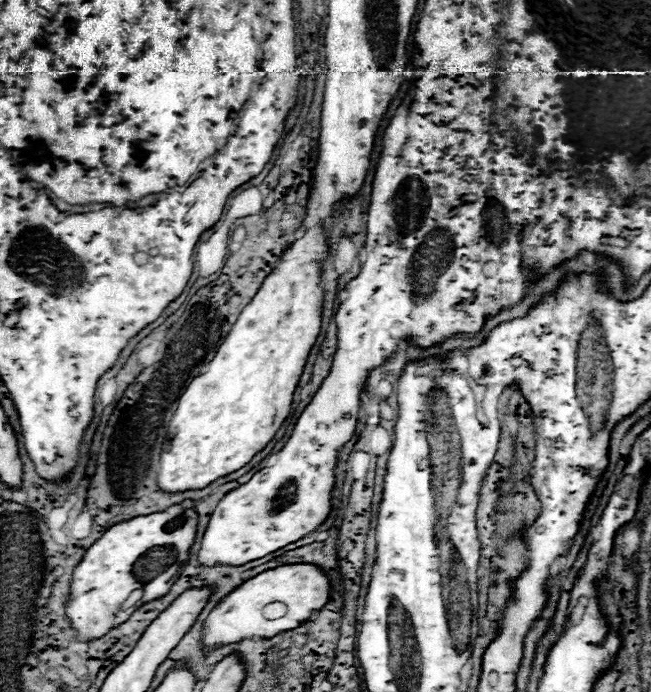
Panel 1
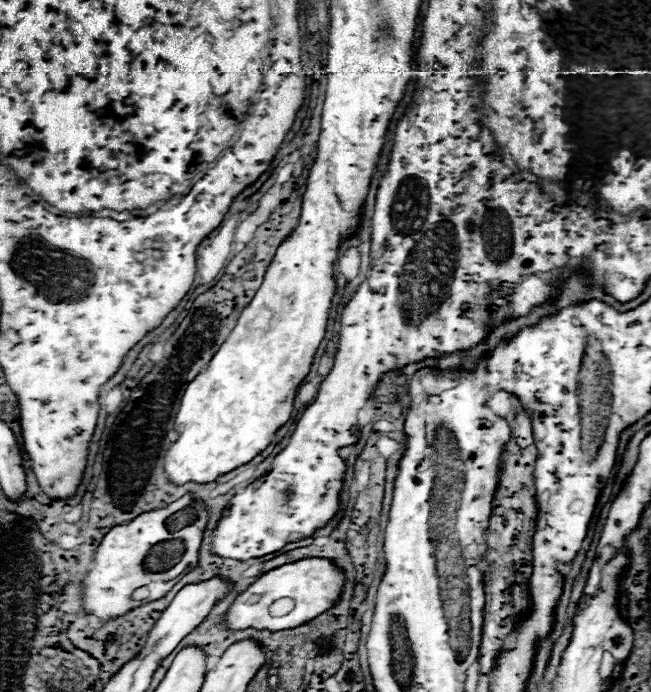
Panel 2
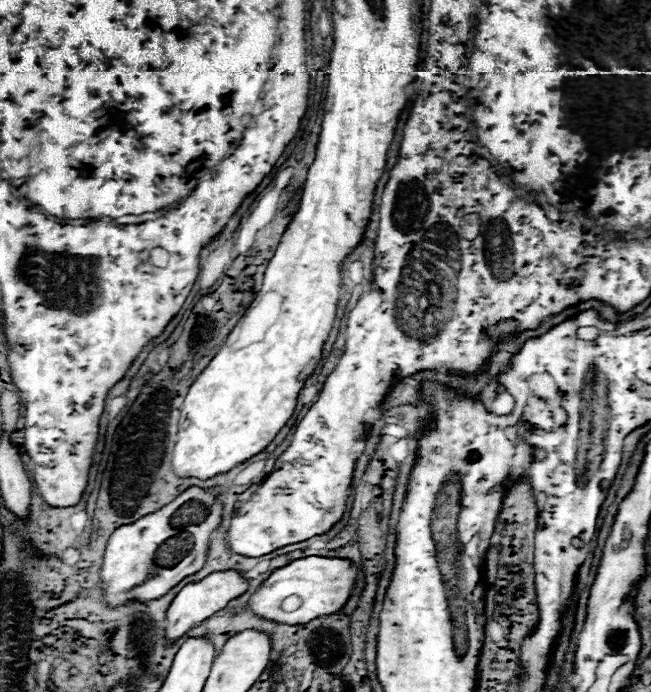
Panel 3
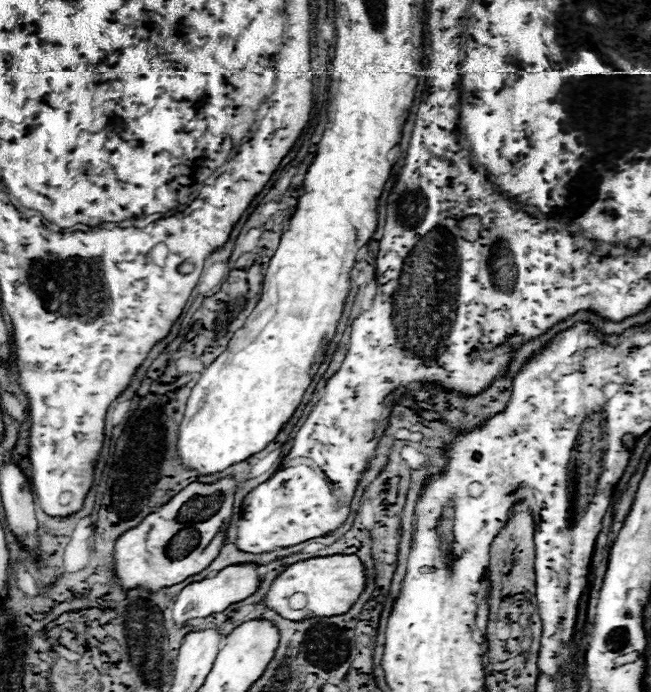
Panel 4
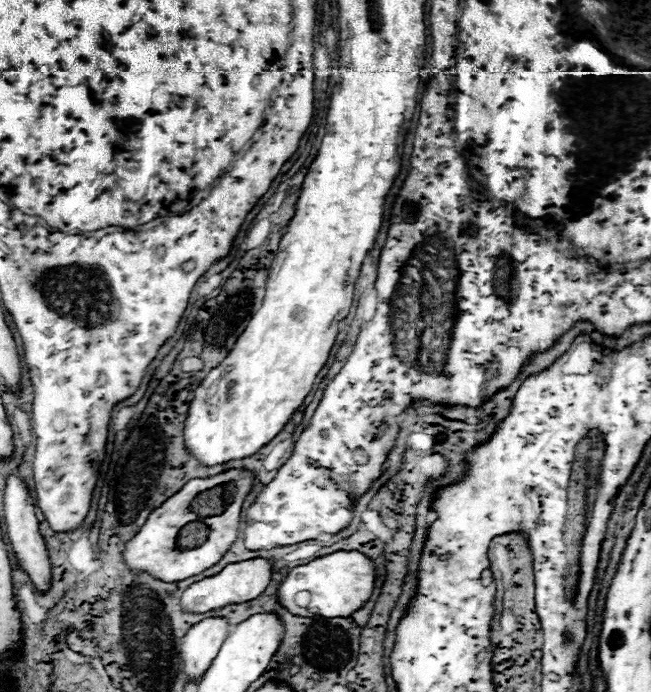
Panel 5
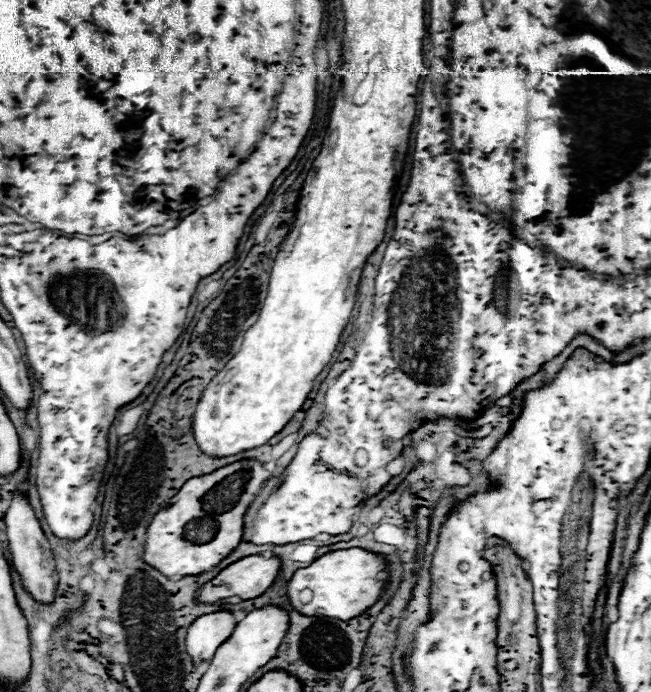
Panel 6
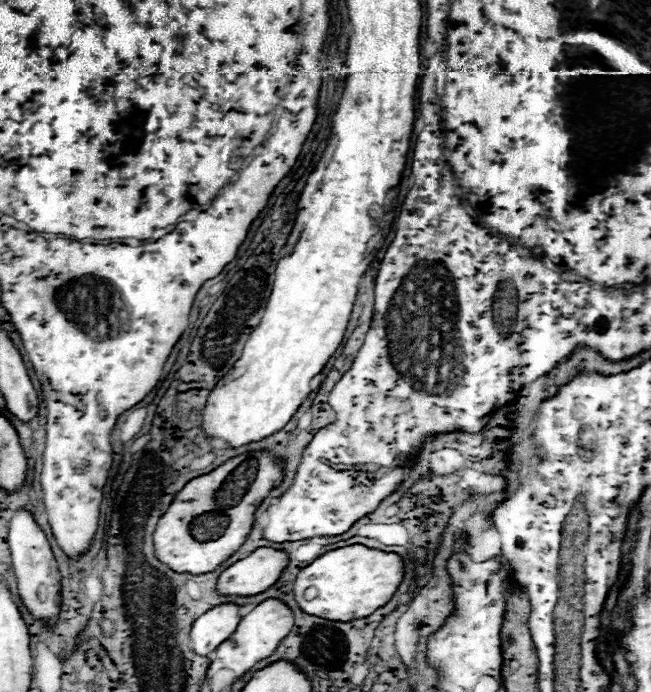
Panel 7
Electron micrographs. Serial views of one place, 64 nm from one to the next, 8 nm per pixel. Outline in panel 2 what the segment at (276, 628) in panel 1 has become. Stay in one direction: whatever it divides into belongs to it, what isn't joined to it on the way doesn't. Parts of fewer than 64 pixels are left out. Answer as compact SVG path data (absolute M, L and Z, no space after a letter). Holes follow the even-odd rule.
M304 558L292 564L284 564L280 568L274 568L266 574L262 574L244 594L236 598L236 602L230 606L228 612L228 624L232 630L242 628L268 628L268 630L286 630L296 628L300 624L306 624L308 620L324 614L342 596L342 588L346 582L346 574L342 568L334 566L326 558ZM280 598L294 598L296 608L286 616L270 616L270 606Z

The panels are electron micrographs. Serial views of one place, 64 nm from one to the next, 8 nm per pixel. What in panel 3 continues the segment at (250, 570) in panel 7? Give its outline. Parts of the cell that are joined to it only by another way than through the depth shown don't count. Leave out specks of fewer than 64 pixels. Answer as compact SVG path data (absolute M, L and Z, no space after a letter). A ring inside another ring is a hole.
M224 570L224 572L212 572L210 576L206 576L200 582L194 584L186 584L178 596L174 598L174 602L168 608L168 628L166 628L166 636L170 640L178 640L180 636L184 636L198 620L206 620L208 616L212 616L214 612L222 610L230 600L242 596L248 590L248 582L244 578L242 572L238 570Z

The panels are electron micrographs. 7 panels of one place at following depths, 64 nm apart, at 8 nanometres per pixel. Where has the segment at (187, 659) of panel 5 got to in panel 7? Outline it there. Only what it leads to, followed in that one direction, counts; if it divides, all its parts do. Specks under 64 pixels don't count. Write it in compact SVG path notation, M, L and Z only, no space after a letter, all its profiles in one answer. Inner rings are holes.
M226 602L218 604L206 614L202 614L190 630L192 650L200 656L208 656L218 644L228 640L240 624L240 606Z

